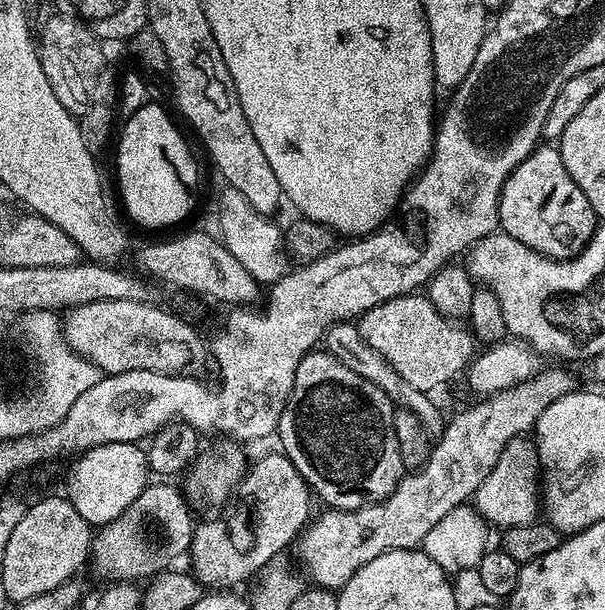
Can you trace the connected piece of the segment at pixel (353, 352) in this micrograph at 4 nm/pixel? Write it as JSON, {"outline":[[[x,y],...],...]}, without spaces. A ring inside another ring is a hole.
{"outline":[[[341,322],[333,325],[329,330],[326,330],[323,345],[330,356],[334,356],[338,361],[343,362],[349,370],[363,376],[363,379],[375,383],[377,387],[384,391],[384,394],[387,395],[389,401],[396,408],[407,409],[413,415],[418,416],[419,421],[423,423],[423,427],[427,428],[432,438],[436,439],[440,437],[442,431],[445,430],[447,419],[445,415],[442,415],[440,409],[433,401],[434,398],[428,393],[419,391],[417,387],[413,387],[411,383],[407,382],[407,379],[403,379],[370,344],[367,344],[362,339],[356,324],[352,322]]]}

